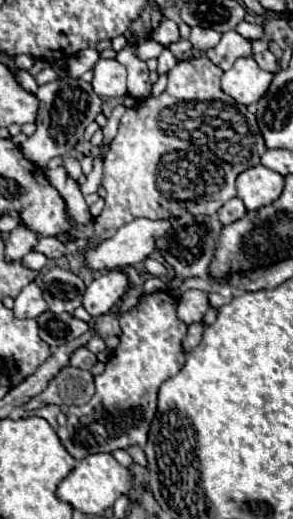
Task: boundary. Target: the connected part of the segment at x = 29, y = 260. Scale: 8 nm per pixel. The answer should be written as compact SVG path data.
M34 251L29 252L22 258L22 263L24 267L32 269L32 270L40 270L46 264L48 258L45 257L41 253L37 253Z

